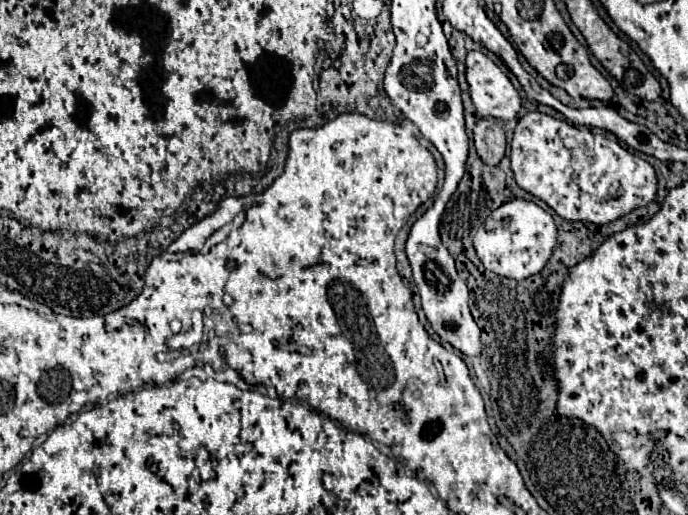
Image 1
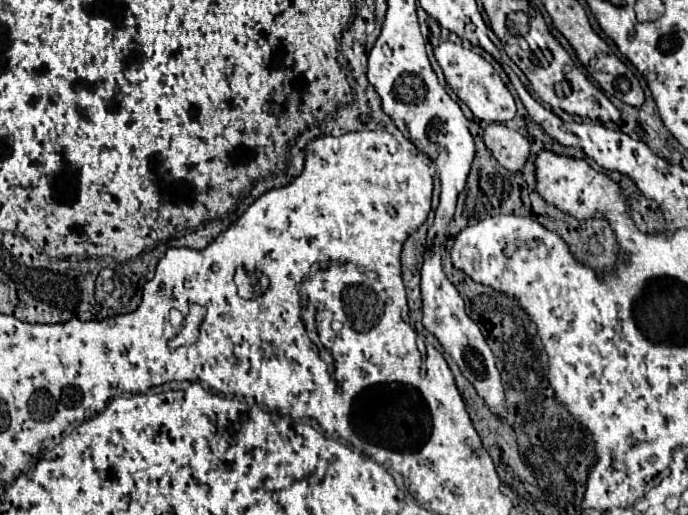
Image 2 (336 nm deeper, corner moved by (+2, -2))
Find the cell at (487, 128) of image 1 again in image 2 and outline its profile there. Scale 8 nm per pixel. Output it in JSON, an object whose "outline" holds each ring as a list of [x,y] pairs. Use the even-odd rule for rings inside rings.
{"outline":[[[489,124],[485,128],[483,140],[495,160],[509,172],[519,172],[531,156],[529,140],[505,124]]]}

